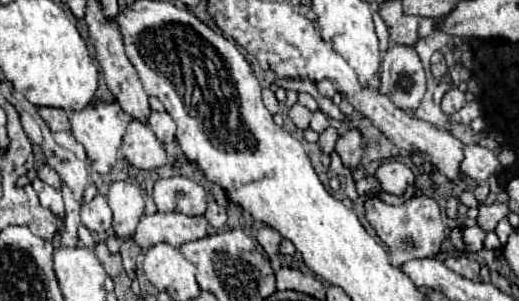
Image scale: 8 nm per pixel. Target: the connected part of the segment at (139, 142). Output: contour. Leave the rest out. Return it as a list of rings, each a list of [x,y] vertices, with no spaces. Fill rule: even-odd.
[[[131,121],[127,125],[121,151],[137,169],[157,169],[167,161],[163,145],[155,139],[153,131],[139,121]]]

